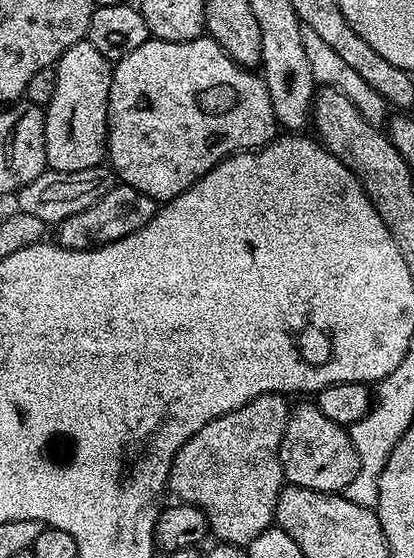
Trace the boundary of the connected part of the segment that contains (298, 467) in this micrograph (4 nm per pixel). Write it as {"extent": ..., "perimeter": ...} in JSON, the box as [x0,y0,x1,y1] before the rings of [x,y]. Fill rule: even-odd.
{"extent":[280,404,360,494],"perimeter":[[[315,404],[291,407],[280,445],[280,463],[284,469],[285,483],[323,494],[341,493],[350,480],[358,476],[360,467],[351,433],[345,427],[334,424],[334,420],[326,420]]]}

